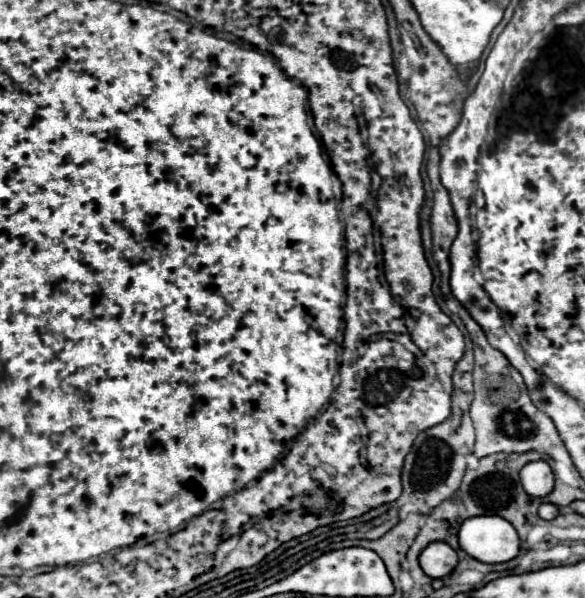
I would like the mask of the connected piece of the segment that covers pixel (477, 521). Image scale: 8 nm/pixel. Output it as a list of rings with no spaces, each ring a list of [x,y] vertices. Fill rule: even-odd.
[[[479,516],[459,528],[459,546],[479,562],[497,564],[517,556],[519,536],[505,518]]]

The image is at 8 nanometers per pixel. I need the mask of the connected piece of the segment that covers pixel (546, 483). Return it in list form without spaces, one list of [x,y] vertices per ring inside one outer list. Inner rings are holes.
[[[545,460],[527,462],[521,470],[521,484],[529,496],[547,496],[553,490],[553,470]]]

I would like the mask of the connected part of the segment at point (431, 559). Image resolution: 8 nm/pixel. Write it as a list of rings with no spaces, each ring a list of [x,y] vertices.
[[[431,542],[431,546],[421,552],[419,564],[427,576],[443,578],[457,566],[457,552],[447,546],[447,542]]]

